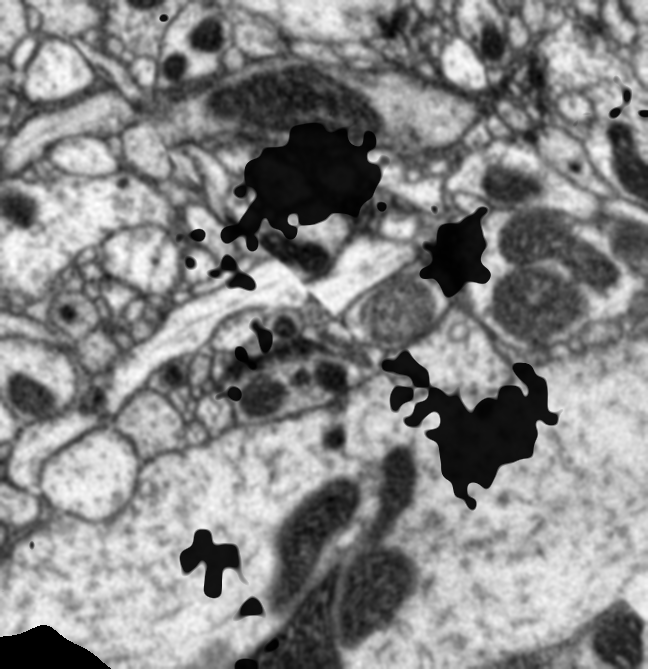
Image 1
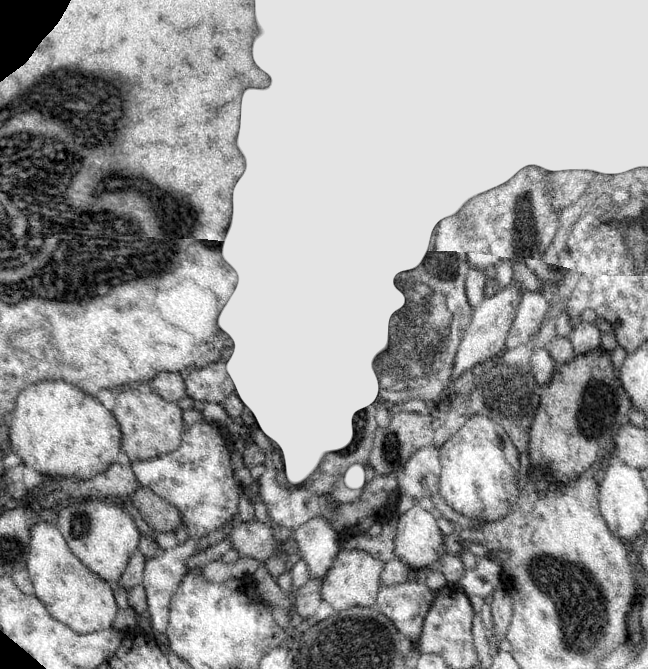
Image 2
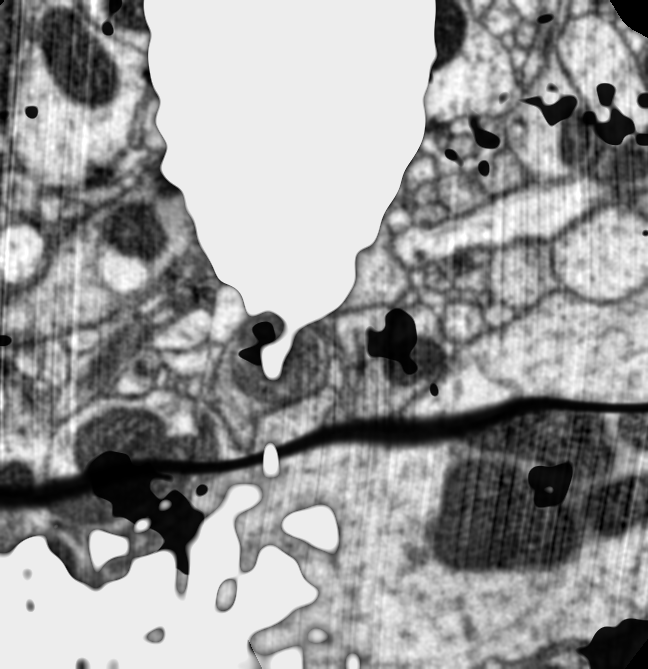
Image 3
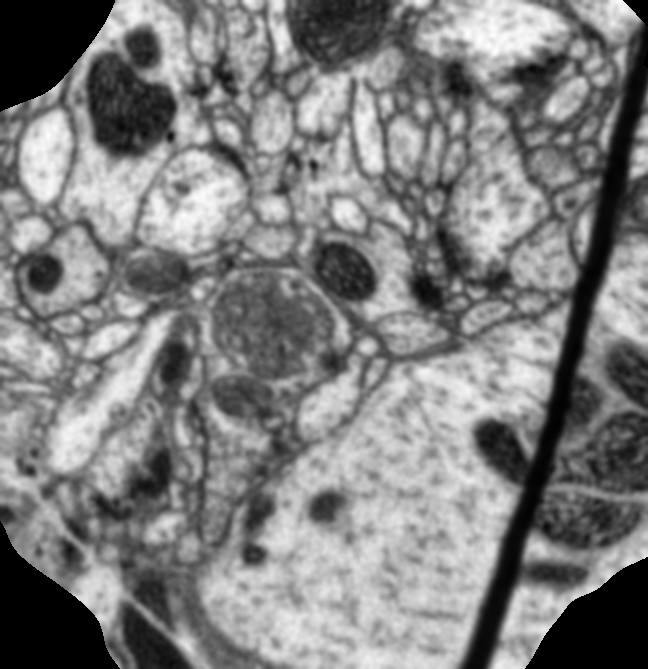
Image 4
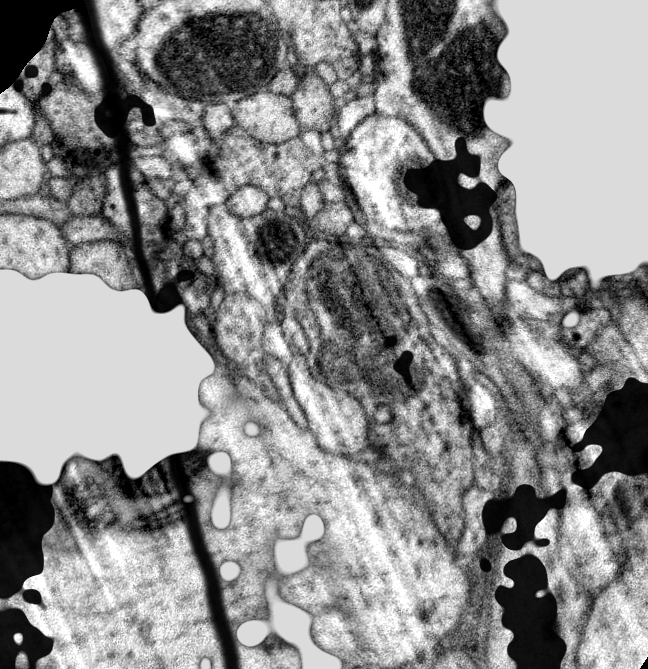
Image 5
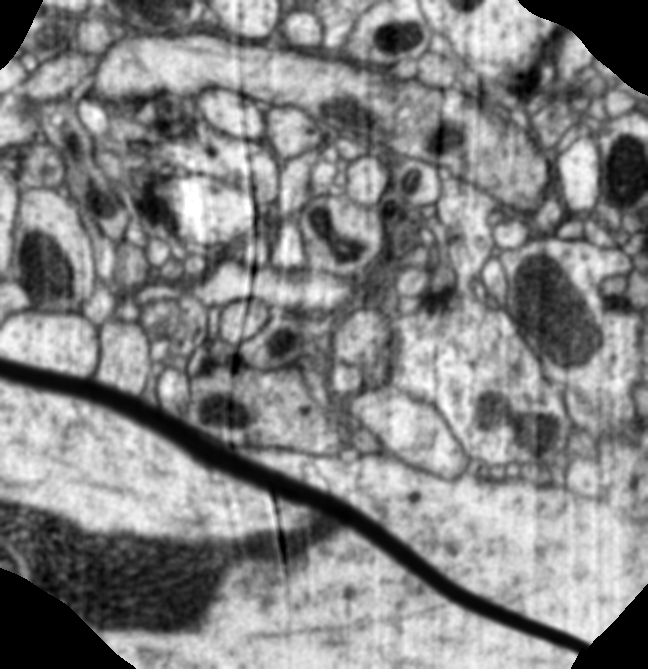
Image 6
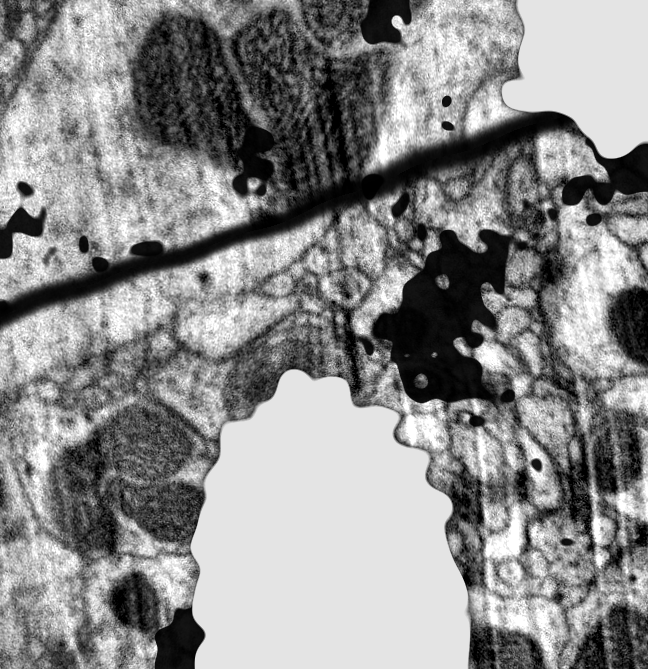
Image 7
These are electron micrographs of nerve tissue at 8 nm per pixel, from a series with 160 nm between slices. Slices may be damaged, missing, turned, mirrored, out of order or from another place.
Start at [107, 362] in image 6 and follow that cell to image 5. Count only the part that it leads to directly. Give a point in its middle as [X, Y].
[98, 268]

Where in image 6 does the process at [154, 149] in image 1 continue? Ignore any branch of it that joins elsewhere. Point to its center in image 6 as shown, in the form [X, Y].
[288, 131]

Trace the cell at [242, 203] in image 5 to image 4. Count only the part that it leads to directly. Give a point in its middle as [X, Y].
[350, 215]

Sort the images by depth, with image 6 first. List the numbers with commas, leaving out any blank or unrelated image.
6, 1, 3, 7, 2, 4, 5

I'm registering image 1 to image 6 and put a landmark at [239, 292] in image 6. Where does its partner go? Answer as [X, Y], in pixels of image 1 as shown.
[217, 320]

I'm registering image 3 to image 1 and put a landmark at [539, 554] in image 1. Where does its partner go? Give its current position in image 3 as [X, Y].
[341, 620]

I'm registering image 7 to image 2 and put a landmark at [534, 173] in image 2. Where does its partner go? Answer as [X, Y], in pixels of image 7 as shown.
[93, 499]

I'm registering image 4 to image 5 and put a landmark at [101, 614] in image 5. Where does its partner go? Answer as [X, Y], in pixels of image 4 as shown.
[595, 553]

